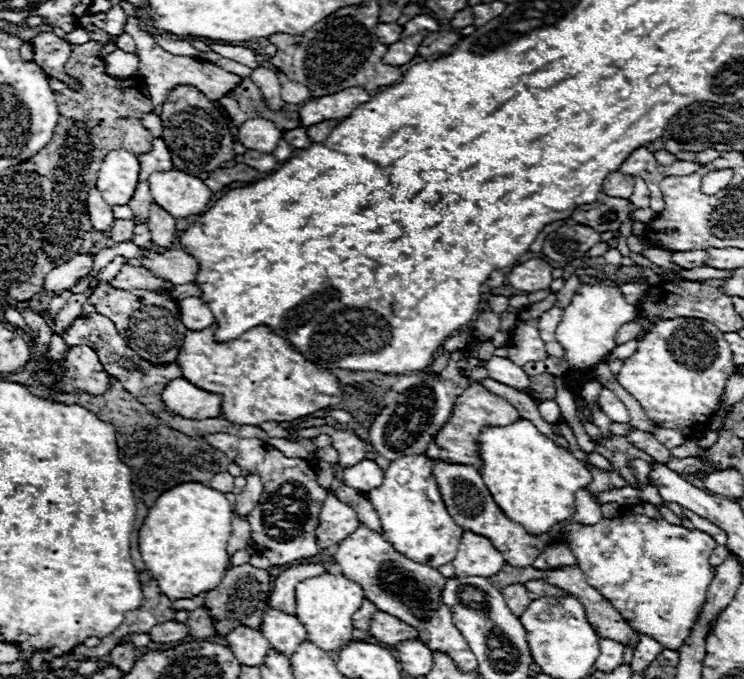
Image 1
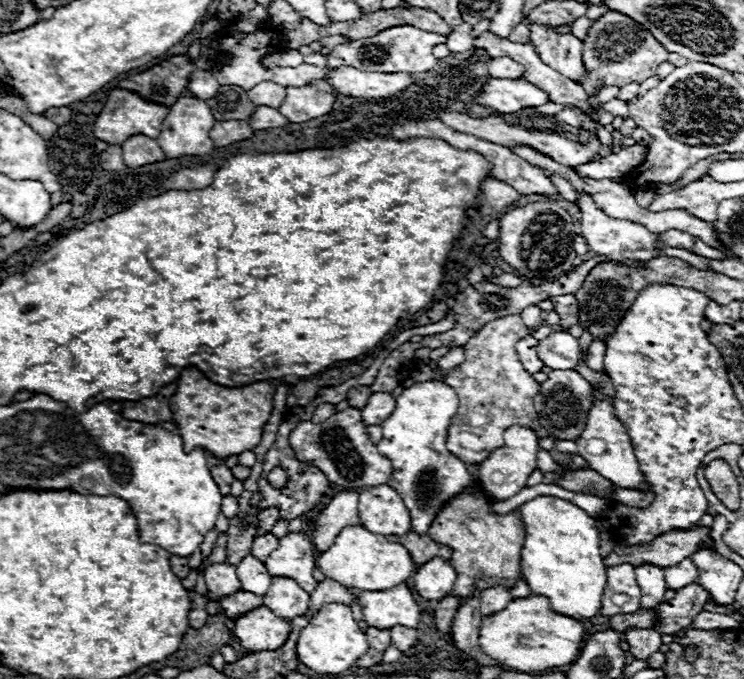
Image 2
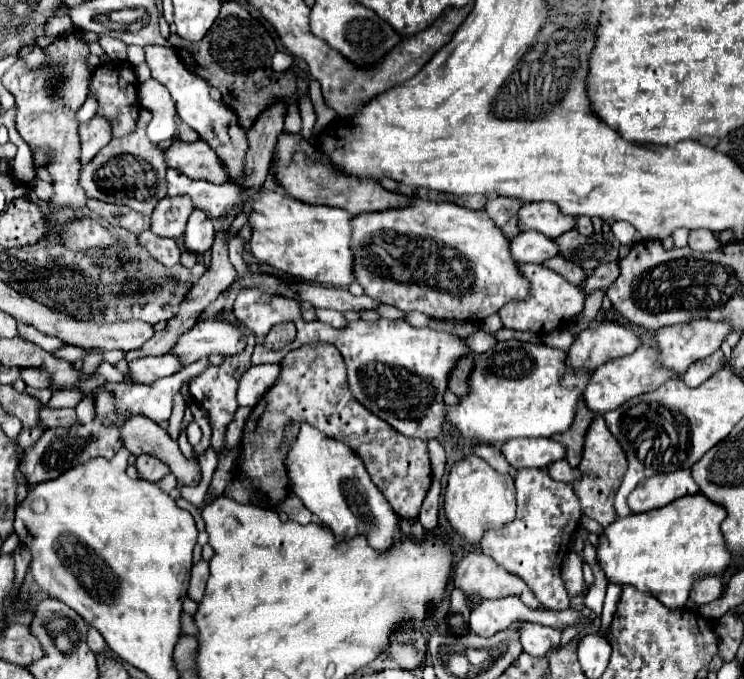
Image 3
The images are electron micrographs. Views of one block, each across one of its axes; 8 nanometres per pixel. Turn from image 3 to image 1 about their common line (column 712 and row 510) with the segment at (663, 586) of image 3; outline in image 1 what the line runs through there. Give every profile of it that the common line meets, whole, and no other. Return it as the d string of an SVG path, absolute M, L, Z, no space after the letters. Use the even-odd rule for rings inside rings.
M524 418L508 426L482 428L478 454L482 458L482 480L494 502L510 520L522 524L530 534L548 532L554 524L572 518L576 512L574 494L592 480L590 470L580 460L556 446Z

